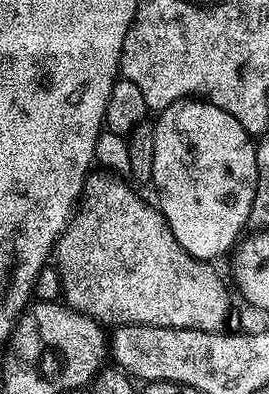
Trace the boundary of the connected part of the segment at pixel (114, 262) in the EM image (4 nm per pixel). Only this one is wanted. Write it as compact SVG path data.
M114 174L88 175L71 223L55 245L53 259L59 268L63 282L62 298L67 306L112 328L122 327L124 323L136 323L222 332L223 322L231 311L227 287L222 277L211 268L214 266L208 260L195 259L181 249L158 206L151 204L150 207L122 178Z

